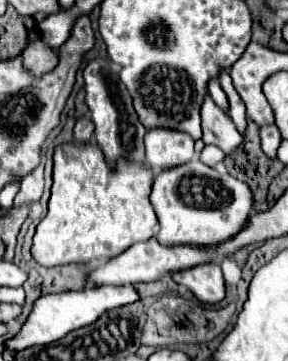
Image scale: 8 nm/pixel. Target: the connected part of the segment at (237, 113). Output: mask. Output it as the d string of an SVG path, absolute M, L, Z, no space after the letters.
M223 71L223 73L221 73L219 81L221 81L221 87L223 87L223 91L225 91L225 93L227 93L227 97L229 97L229 117L233 119L233 123L235 123L237 131L239 131L241 135L245 135L245 129L247 129L245 105L243 105L241 97L237 95L237 91L235 91L235 87L233 87L233 83L231 83L231 77L227 75L227 71Z

